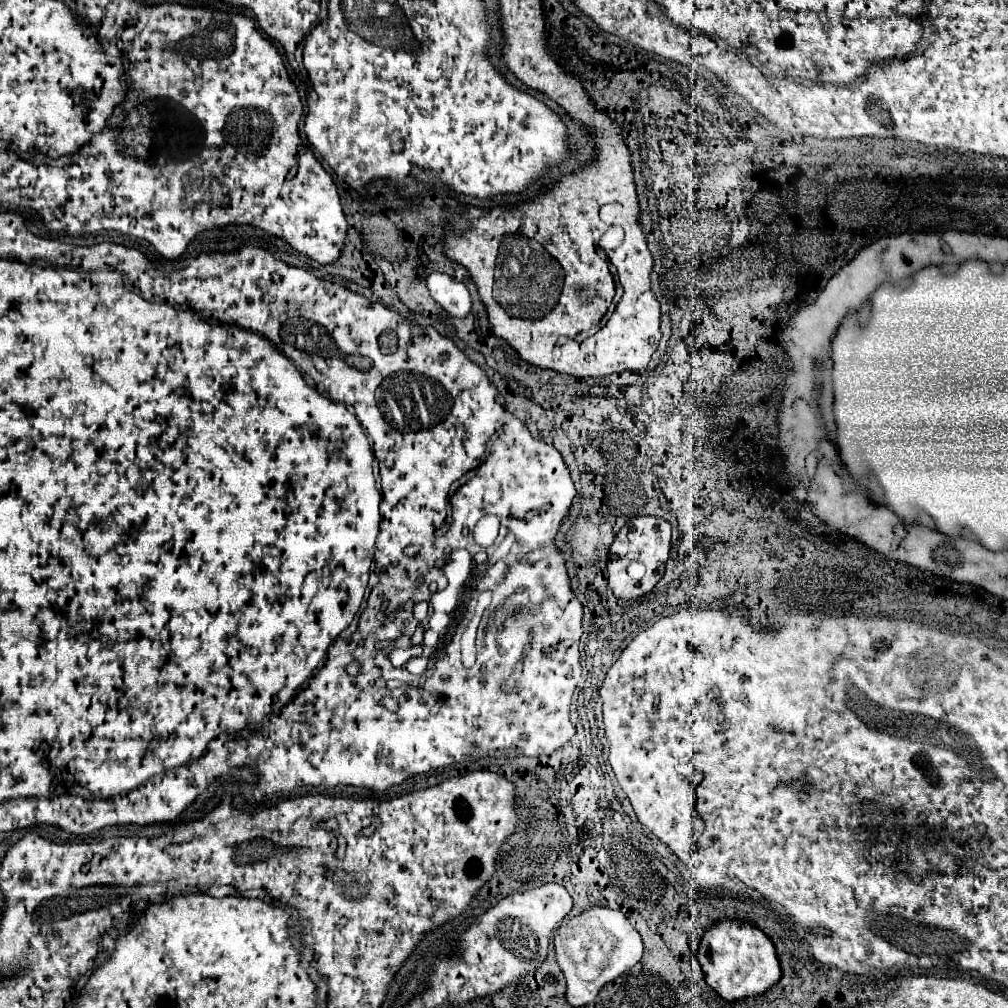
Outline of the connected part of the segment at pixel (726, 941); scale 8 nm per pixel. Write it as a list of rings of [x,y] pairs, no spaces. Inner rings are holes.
[[[721,919],[713,923],[699,941],[695,963],[701,967],[707,985],[727,1001],[761,995],[781,979],[781,967],[771,939],[755,925],[741,919]]]

